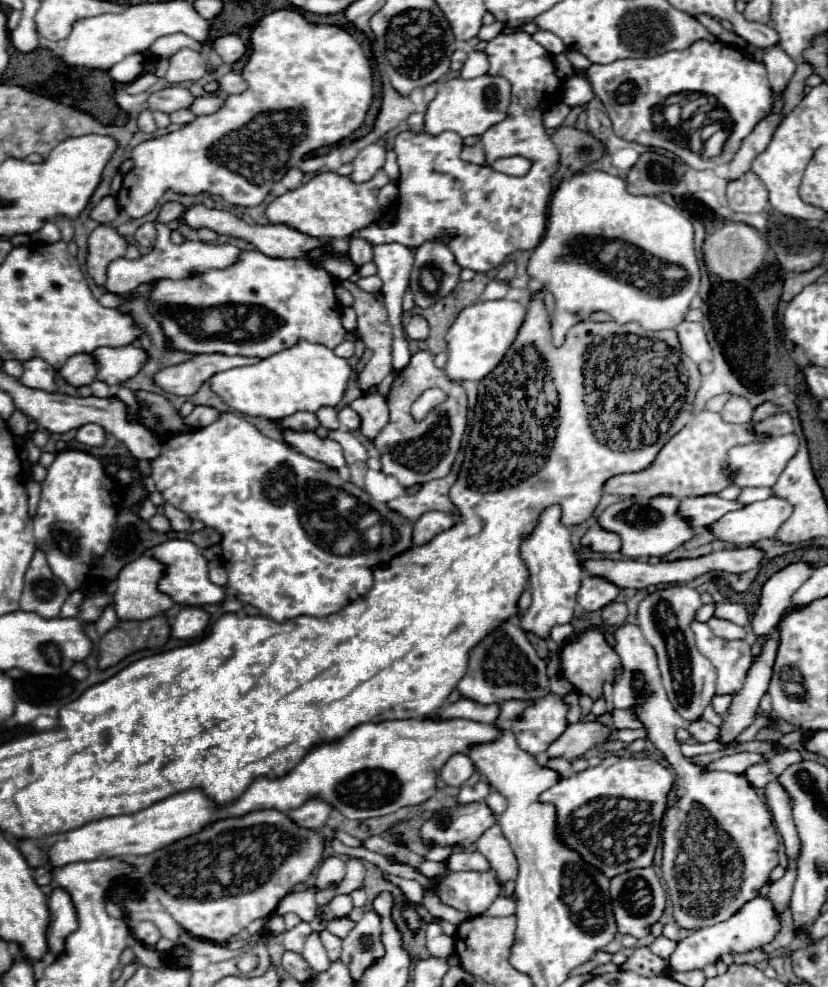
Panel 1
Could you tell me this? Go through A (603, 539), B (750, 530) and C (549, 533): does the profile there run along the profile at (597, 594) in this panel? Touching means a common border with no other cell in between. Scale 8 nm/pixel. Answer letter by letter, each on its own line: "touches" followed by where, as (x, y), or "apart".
A: apart
B: apart
C: touches (577, 590)

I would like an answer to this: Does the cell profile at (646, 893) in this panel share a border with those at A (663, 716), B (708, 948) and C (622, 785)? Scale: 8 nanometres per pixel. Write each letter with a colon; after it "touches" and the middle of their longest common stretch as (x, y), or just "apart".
A: touches (665, 888)
B: apart
C: touches (631, 869)

